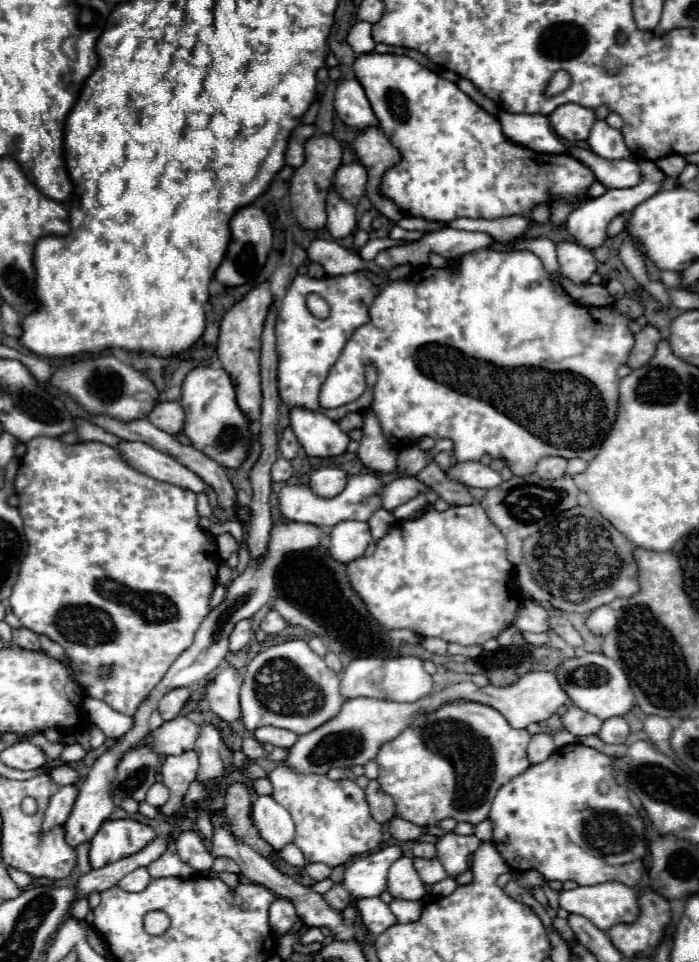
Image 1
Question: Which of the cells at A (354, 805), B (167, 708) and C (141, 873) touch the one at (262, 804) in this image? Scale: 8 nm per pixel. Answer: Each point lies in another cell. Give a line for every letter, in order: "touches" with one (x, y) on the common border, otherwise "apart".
A: touches (289, 814)
B: apart
C: apart

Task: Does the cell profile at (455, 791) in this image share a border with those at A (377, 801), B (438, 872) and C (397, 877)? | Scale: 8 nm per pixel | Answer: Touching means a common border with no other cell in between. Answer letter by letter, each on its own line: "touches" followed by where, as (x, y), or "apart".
A: touches (387, 794)
B: apart
C: apart

